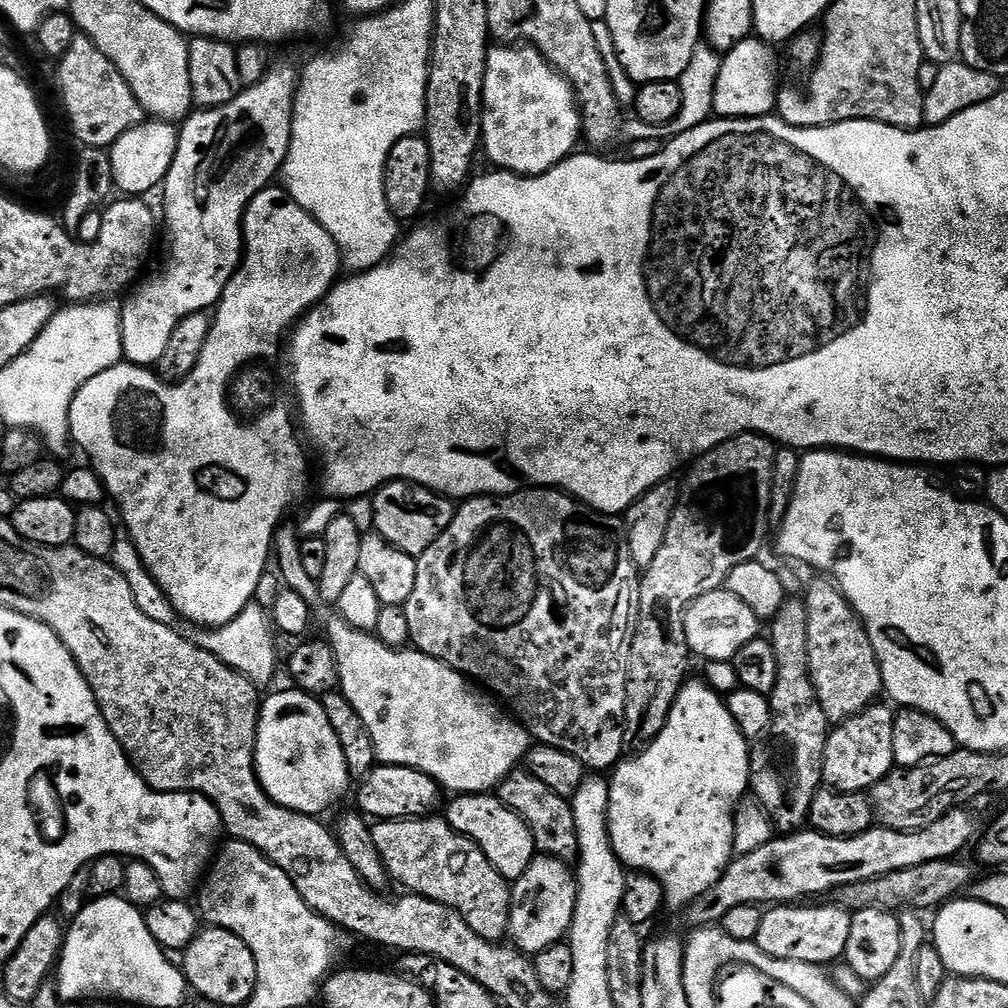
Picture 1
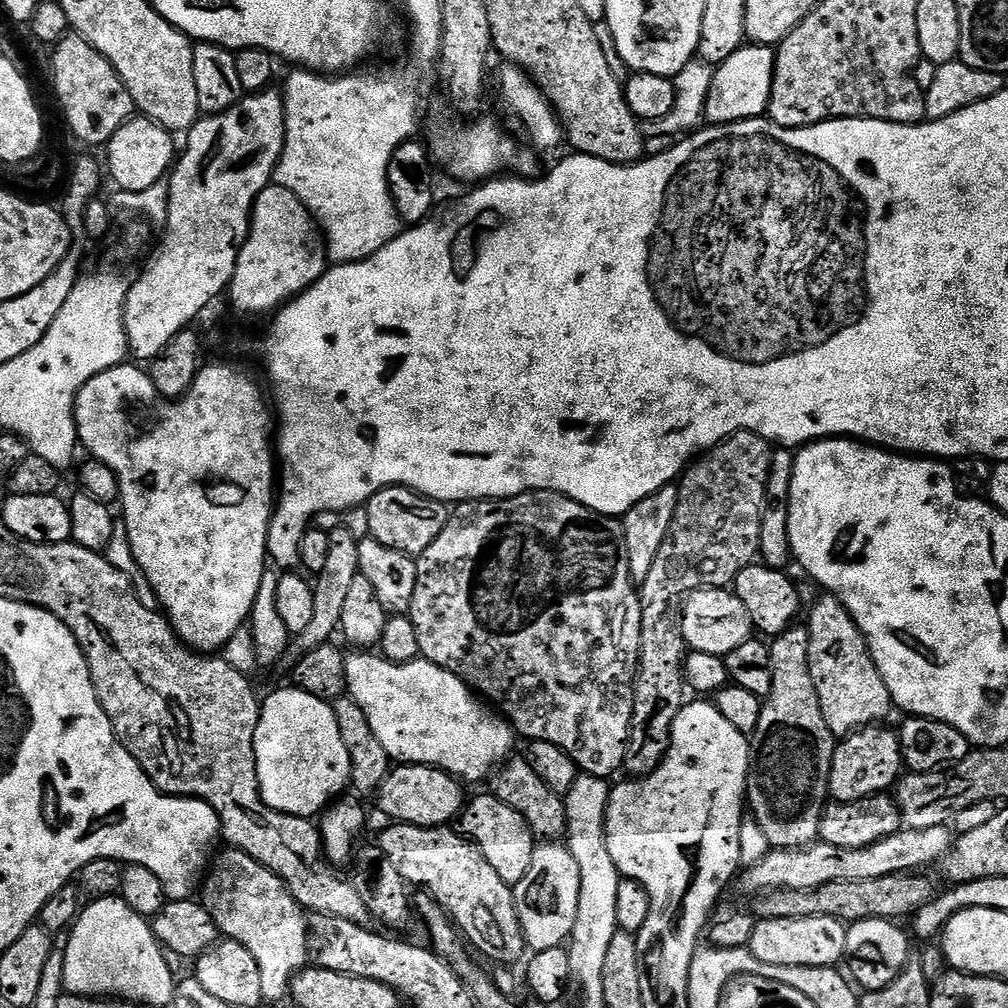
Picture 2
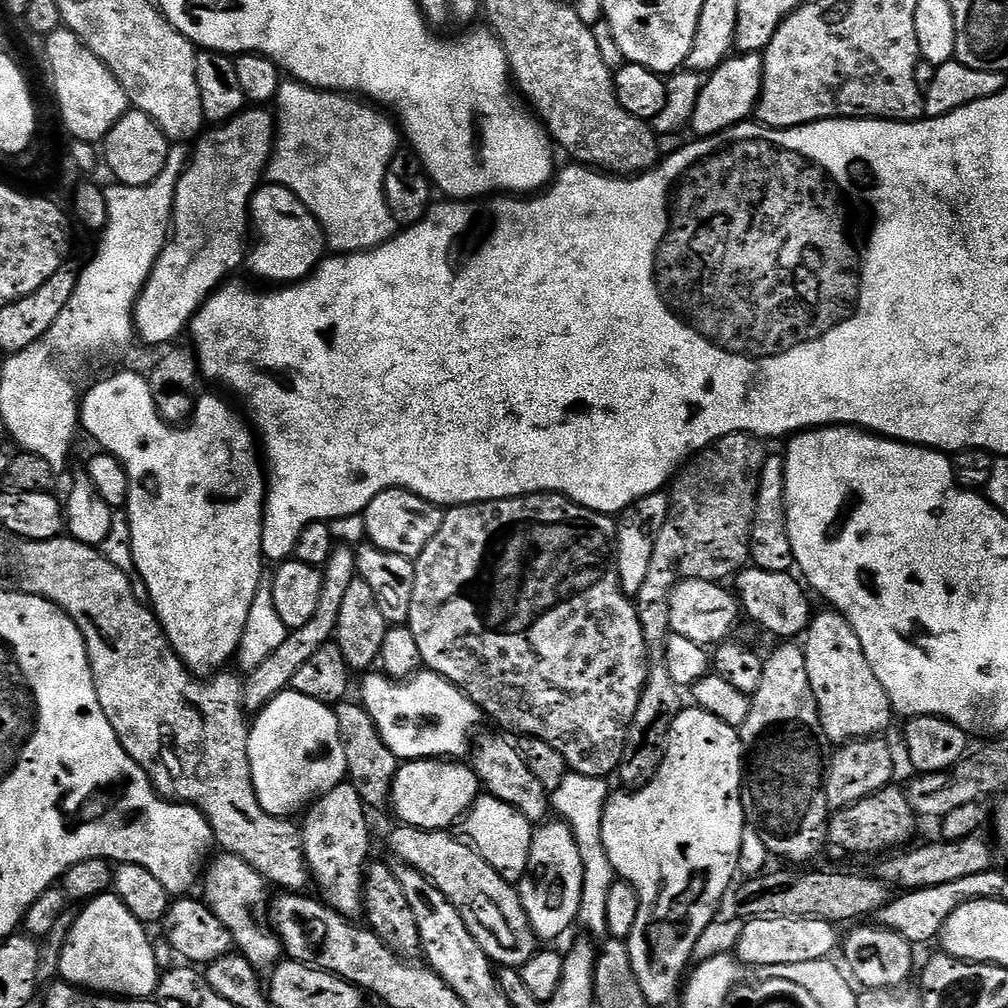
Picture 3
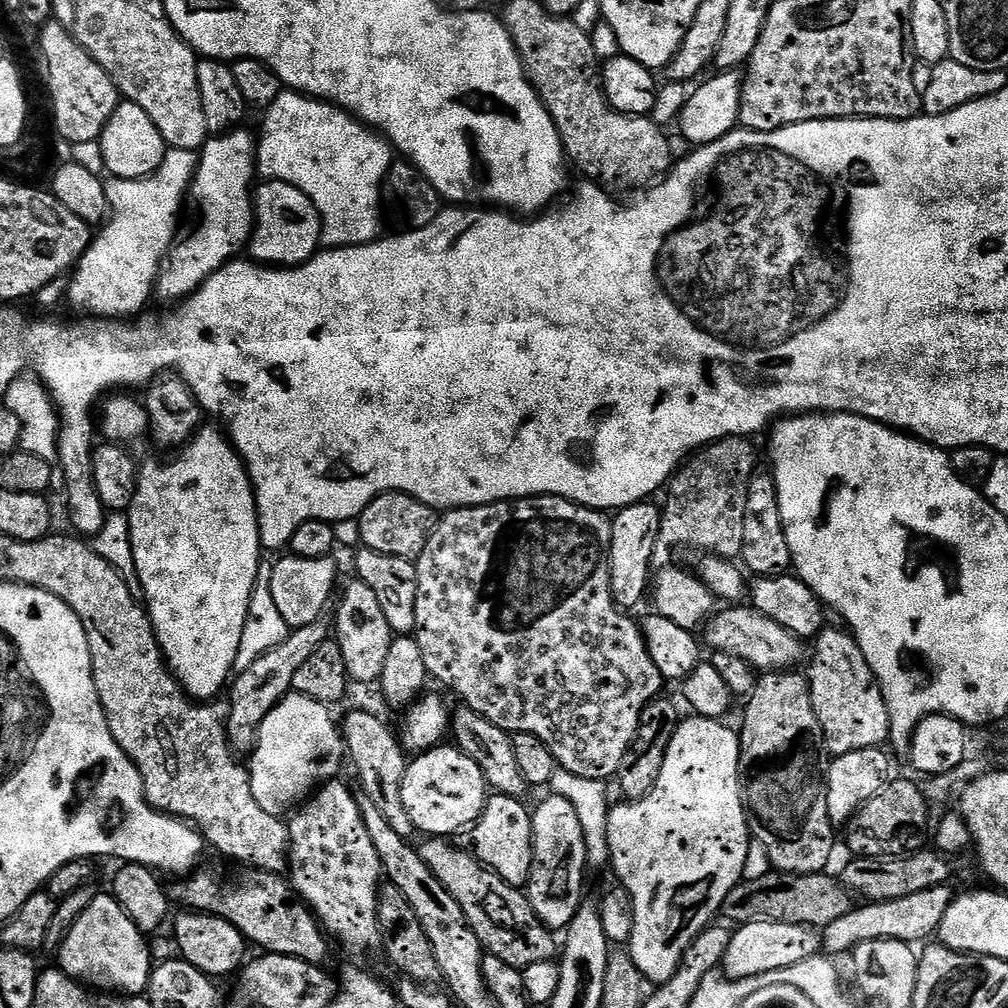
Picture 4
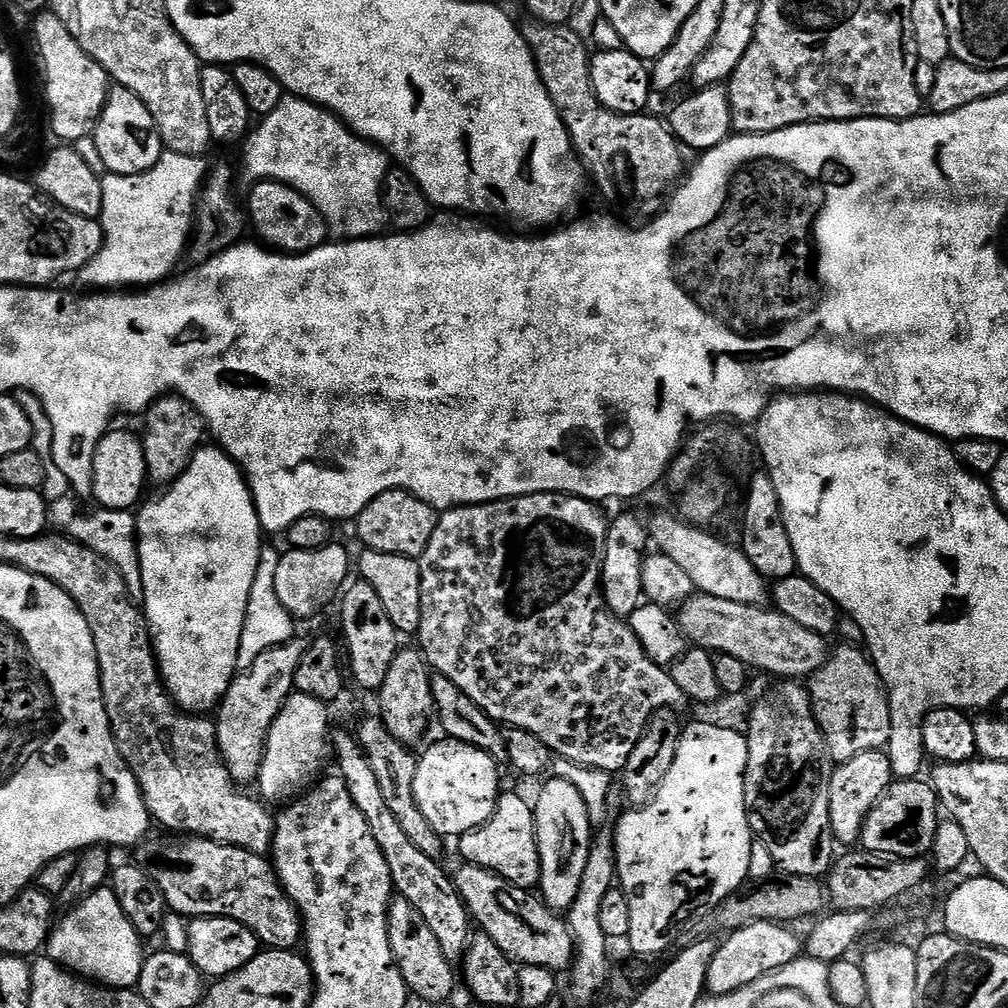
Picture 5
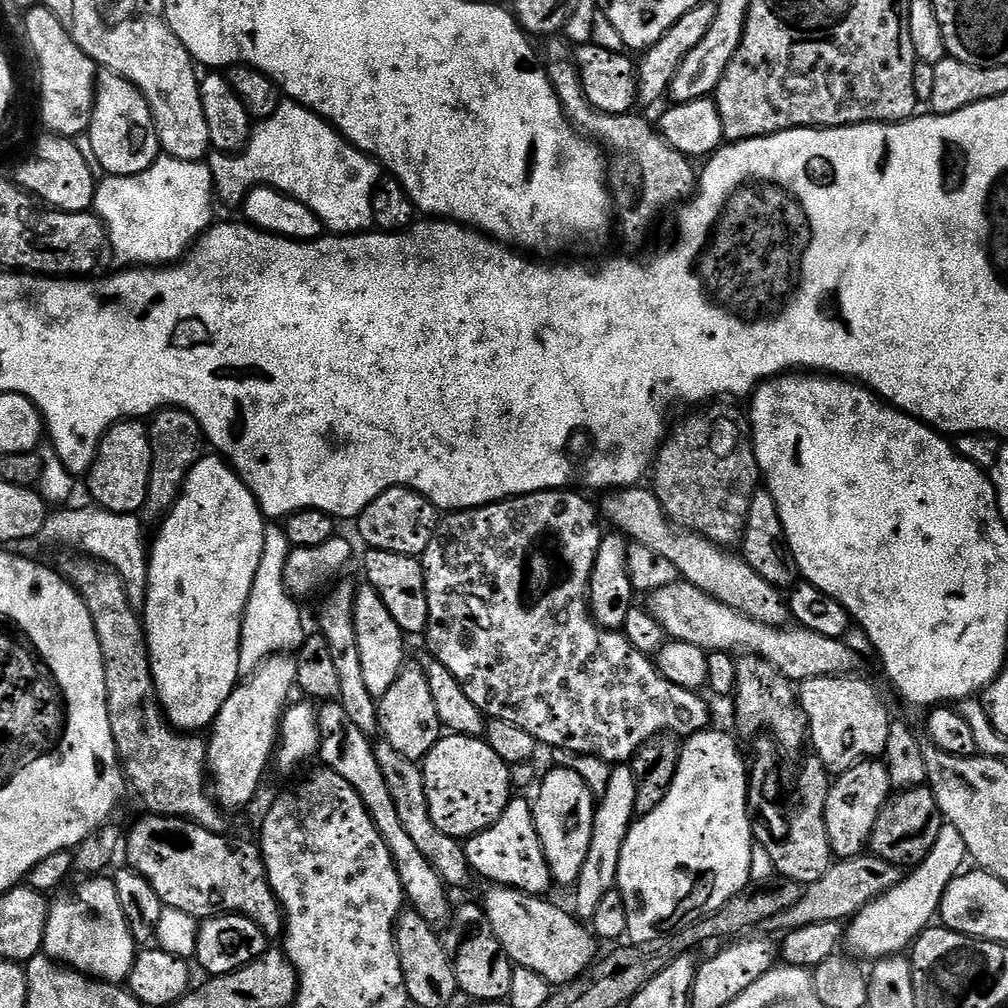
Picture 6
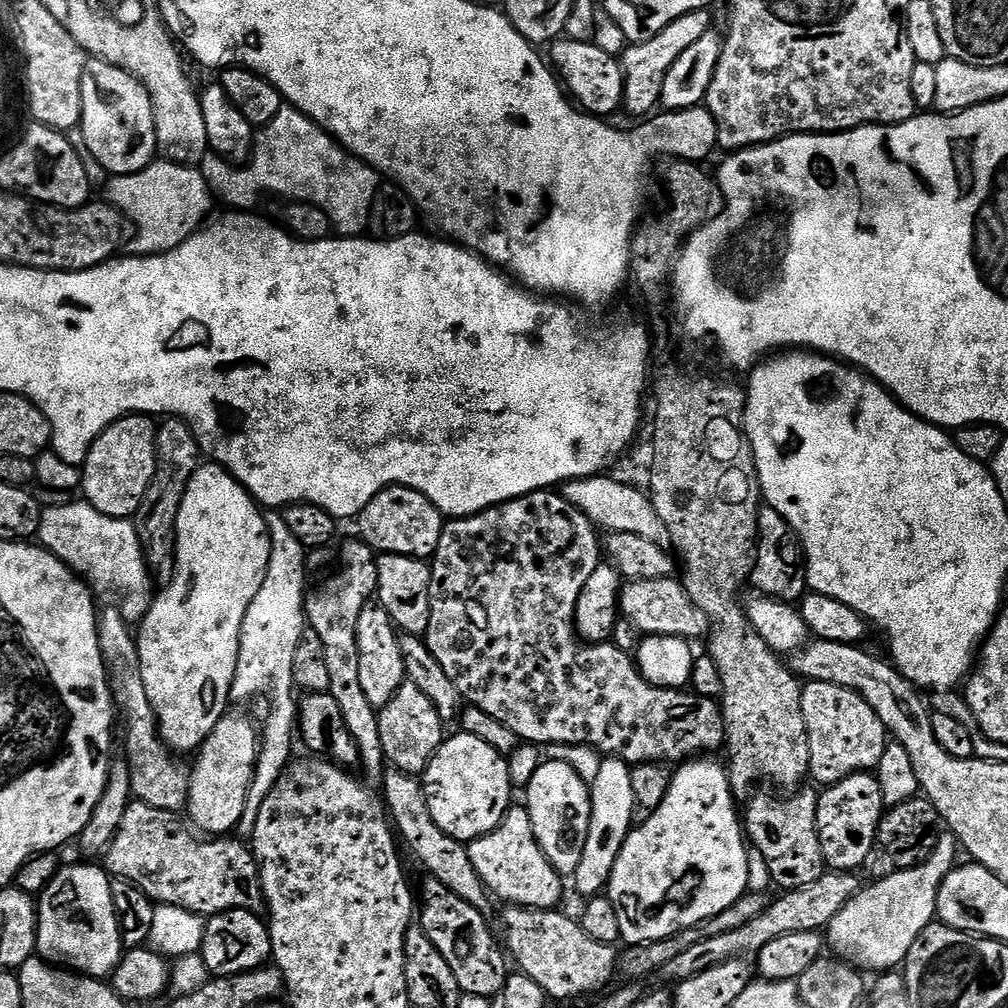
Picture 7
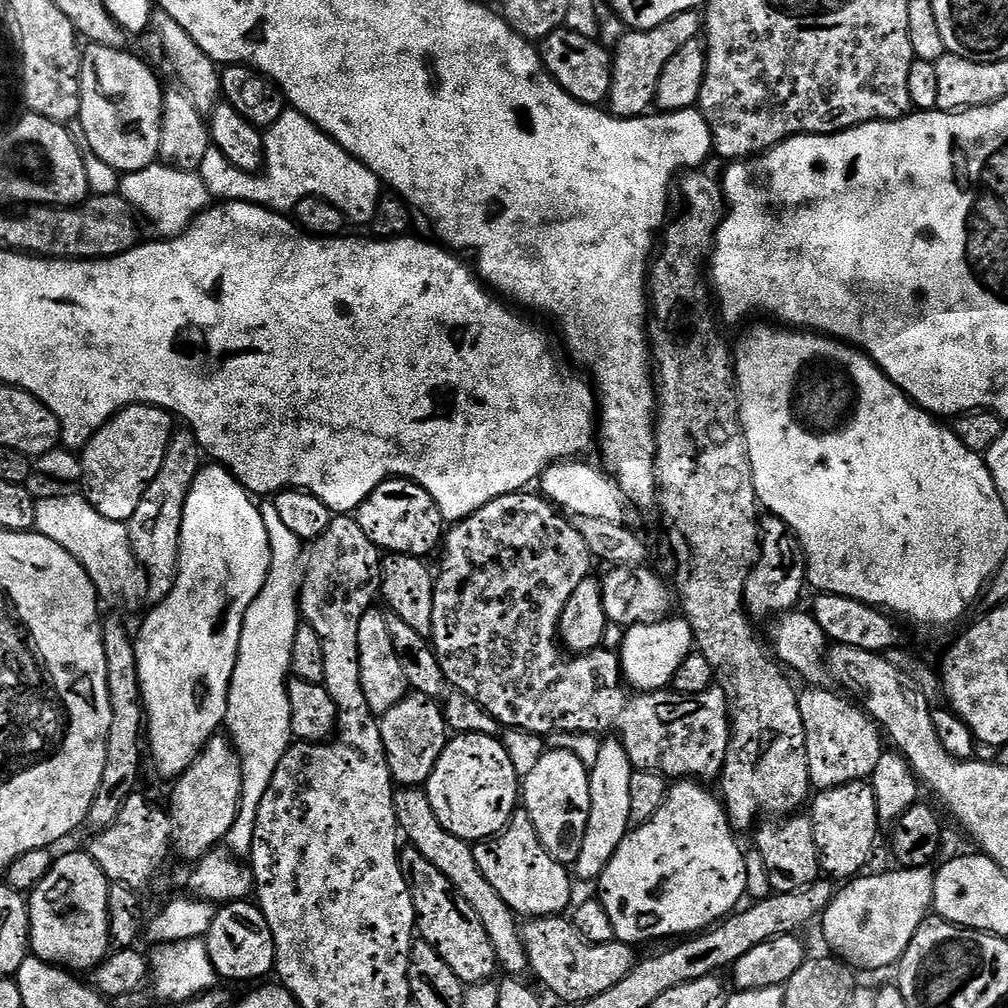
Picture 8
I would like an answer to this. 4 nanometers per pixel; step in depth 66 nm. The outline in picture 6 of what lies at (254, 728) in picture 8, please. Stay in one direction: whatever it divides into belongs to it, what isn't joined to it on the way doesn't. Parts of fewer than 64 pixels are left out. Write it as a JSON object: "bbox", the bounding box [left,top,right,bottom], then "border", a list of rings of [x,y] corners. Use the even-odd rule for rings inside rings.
{"bbox":[240,527,306,674],"border":[[[265,527],[262,562],[258,566],[258,574],[244,611],[244,625],[240,627],[241,673],[250,674],[266,658],[291,653],[304,643],[306,629],[300,621],[300,608],[296,605],[299,603],[284,585],[284,567],[289,551],[290,545],[283,527]]]}

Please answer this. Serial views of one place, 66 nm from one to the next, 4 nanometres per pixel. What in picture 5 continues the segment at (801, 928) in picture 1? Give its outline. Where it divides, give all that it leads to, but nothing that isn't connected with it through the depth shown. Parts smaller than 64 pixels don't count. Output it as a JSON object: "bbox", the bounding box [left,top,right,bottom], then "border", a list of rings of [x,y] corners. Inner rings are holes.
{"bbox":[707,922,802,996],"border":[[[754,922],[754,926],[746,926],[737,932],[729,932],[719,941],[714,958],[708,971],[707,991],[713,996],[725,996],[734,990],[742,990],[742,986],[750,986],[750,982],[758,982],[766,974],[776,972],[782,966],[794,962],[802,952],[802,940],[792,933],[791,927],[770,922]]]}

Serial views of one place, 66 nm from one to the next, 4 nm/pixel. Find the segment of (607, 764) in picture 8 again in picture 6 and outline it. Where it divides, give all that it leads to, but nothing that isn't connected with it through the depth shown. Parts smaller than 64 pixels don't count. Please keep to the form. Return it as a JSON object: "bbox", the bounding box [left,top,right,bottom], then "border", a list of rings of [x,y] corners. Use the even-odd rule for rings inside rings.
{"bbox":[574,767,636,921],"border":[[[613,767],[608,788],[605,790],[604,796],[599,797],[598,807],[592,817],[590,850],[586,854],[586,862],[582,862],[582,874],[578,874],[574,885],[574,891],[576,891],[574,912],[581,921],[591,921],[598,902],[602,902],[602,897],[607,892],[615,889],[622,842],[628,833],[636,811],[636,783],[632,777],[631,767]]]}

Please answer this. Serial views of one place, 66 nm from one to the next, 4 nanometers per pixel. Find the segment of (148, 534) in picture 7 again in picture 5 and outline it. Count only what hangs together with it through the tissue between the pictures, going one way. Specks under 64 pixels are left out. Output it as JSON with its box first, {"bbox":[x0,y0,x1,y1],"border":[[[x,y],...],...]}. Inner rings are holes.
{"bbox":[142,396,206,486],"border":[[[160,396],[147,412],[143,413],[142,443],[148,467],[148,479],[154,485],[171,486],[190,466],[194,454],[206,440],[206,425],[198,410],[181,396]],[[205,436],[205,440],[204,440]]]}

